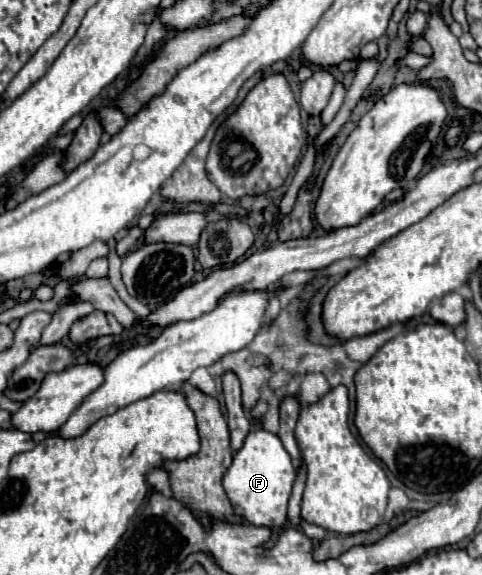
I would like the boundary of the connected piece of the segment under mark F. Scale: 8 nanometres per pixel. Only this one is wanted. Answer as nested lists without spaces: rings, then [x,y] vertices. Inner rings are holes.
[[[264,429],[250,431],[244,441],[244,447],[234,453],[234,461],[224,475],[224,491],[236,515],[240,515],[246,523],[254,527],[268,527],[272,531],[272,541],[264,543],[262,547],[276,545],[274,539],[278,531],[286,527],[286,507],[294,479],[296,479],[296,471],[278,435],[272,435]]]

